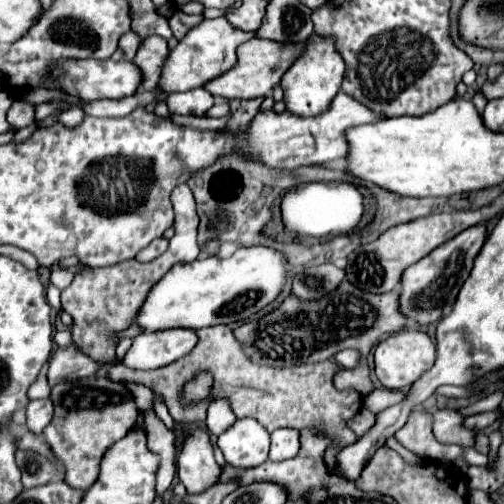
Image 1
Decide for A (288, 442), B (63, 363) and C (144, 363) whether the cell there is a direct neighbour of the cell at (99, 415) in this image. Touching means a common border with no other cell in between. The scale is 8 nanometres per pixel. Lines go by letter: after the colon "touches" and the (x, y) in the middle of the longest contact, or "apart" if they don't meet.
A: apart
B: touches (75, 378)
C: apart

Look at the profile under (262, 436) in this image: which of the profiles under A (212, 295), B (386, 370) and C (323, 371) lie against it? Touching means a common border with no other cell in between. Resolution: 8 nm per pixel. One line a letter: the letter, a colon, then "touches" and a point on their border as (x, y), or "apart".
A: apart
B: apart
C: touches (256, 420)

